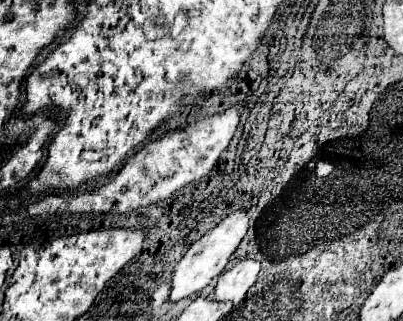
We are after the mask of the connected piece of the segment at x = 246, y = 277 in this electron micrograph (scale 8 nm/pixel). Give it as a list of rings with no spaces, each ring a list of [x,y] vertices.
[[[241,260],[237,262],[231,270],[223,272],[217,278],[217,286],[215,286],[215,298],[221,302],[231,302],[231,304],[239,304],[247,290],[255,284],[257,274],[259,274],[259,262],[257,260]]]

